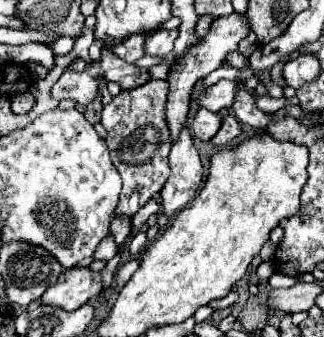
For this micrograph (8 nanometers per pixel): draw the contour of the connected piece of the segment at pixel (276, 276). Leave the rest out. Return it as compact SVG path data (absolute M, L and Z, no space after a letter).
M276 271L269 279L272 288L288 288L294 286L297 282L297 277L286 276Z

